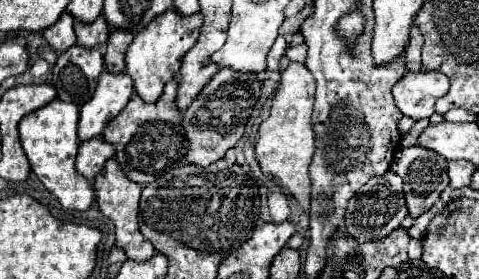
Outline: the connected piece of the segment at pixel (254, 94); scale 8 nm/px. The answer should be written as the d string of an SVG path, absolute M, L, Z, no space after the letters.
M219 70L215 74L215 78L203 88L199 98L187 108L187 114L183 114L183 126L189 138L187 160L191 164L213 164L237 144L237 140L243 136L253 106L261 98L261 88L263 80L257 80L257 74L237 74L235 70Z

